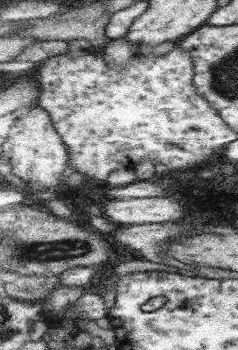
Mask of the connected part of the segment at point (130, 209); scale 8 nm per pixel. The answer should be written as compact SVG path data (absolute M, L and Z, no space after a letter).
M172 196L154 198L111 199L102 208L112 223L118 226L160 224L184 216L184 208Z

